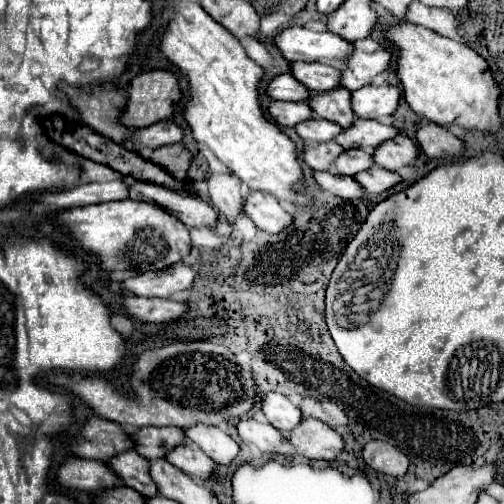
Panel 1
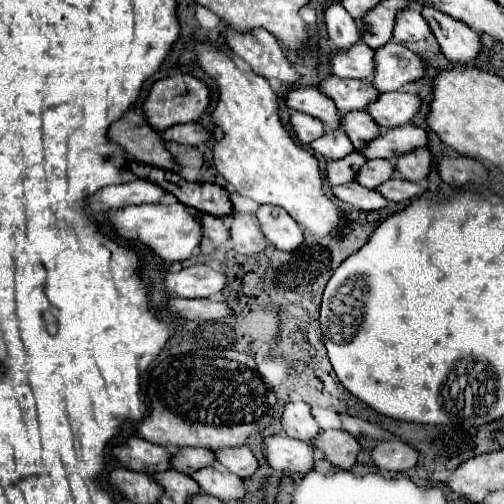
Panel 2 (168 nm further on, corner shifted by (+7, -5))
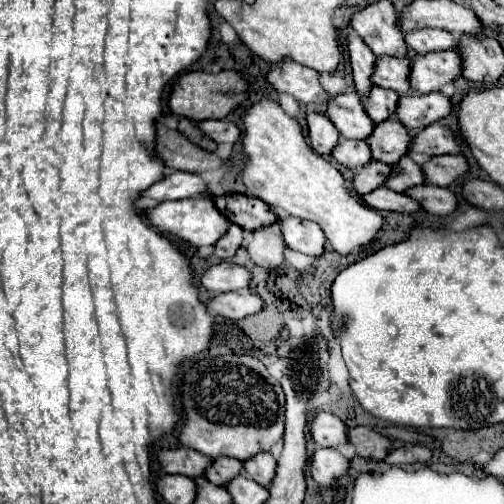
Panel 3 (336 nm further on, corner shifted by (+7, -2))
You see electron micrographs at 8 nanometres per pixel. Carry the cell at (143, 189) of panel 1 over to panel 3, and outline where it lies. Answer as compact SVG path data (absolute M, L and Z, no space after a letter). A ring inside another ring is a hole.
M235 223L229 227L227 235L223 235L217 245L215 245L215 255L223 261L229 261L235 257L235 251L241 247L243 243L243 229L237 227Z

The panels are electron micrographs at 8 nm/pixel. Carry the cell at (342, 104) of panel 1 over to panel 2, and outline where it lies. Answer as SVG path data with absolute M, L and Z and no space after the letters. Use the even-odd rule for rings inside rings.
M355 110L353 114L343 114L341 116L341 130L349 136L355 150L363 148L371 138L375 138L379 134L373 118L369 118L369 114L361 112L361 110Z

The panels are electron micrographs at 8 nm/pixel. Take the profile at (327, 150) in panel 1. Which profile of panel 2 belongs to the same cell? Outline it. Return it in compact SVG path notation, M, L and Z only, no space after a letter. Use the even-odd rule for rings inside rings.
M359 152L347 154L345 158L339 158L339 160L327 160L325 162L325 178L333 186L351 182L353 176L355 176L355 172L359 170L359 166L363 162L365 162L365 158Z

